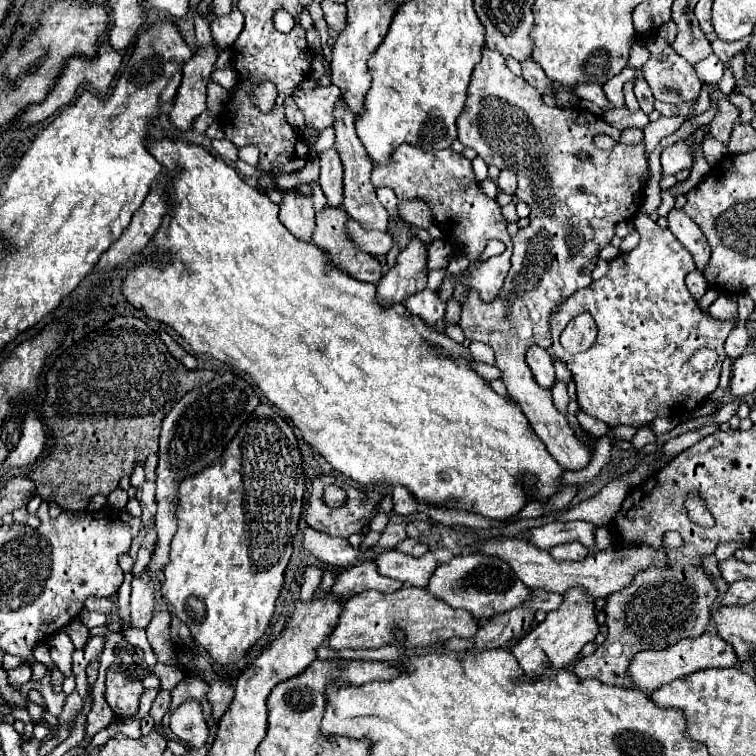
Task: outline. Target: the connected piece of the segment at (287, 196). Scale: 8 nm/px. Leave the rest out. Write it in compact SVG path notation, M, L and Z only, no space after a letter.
M299 188L283 192L283 200L279 204L279 220L287 230L291 230L293 236L311 240L315 228L315 208L311 196L303 194Z

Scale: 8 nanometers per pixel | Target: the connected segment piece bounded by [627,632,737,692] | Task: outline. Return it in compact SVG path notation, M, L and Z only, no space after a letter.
M705 632L699 638L681 640L675 646L669 646L665 650L643 650L643 652L635 654L629 668L627 668L627 676L631 678L635 688L655 692L663 684L673 682L677 678L683 678L691 672L705 670L705 668L727 668L727 666L737 666L733 648L723 638L719 638L717 634Z

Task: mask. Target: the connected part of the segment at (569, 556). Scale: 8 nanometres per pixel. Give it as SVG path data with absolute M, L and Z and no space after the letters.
M569 542L569 544L561 544L561 546L551 548L549 554L555 556L557 562L561 562L561 560L583 560L589 554L589 550L583 548L579 542Z

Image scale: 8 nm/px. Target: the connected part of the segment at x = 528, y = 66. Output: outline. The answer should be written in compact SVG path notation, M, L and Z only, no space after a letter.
M527 60L521 64L523 66L523 78L533 86L533 88L539 88L539 92L545 96L545 94L553 94L553 82L545 76L545 72L533 62L533 60Z

